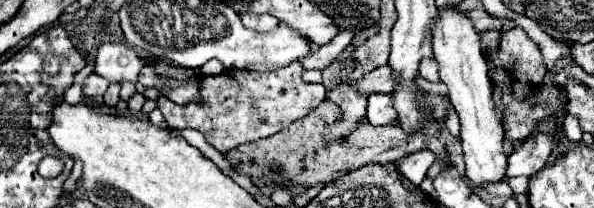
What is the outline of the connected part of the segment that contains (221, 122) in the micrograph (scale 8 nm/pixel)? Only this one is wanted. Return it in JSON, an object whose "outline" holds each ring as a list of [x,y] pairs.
{"outline":[[[292,62],[272,72],[250,72],[250,70],[232,70],[232,74],[204,76],[200,80],[202,102],[174,104],[160,92],[156,108],[162,112],[168,126],[182,130],[194,128],[204,134],[206,142],[212,144],[218,152],[228,152],[240,144],[254,142],[260,138],[274,136],[284,130],[298,118],[304,118],[312,112],[324,98],[324,84],[310,84],[302,80],[304,68],[300,62]]]}

